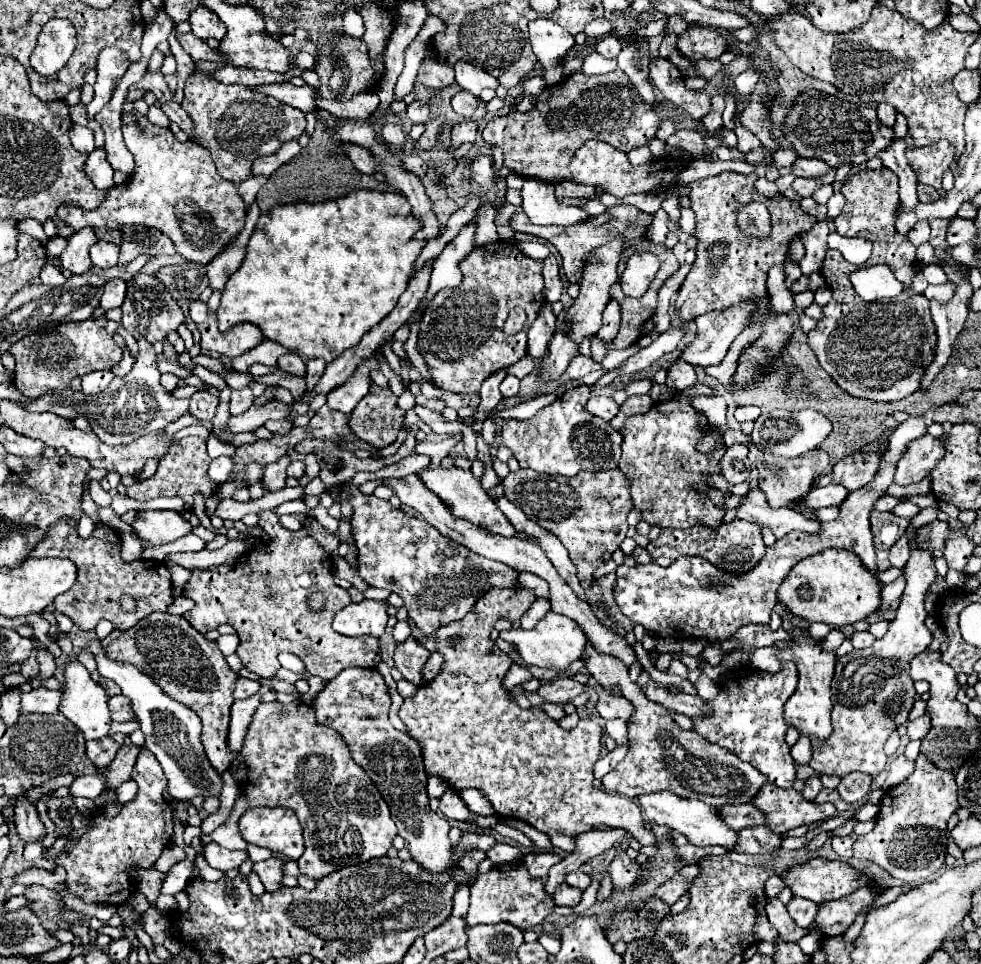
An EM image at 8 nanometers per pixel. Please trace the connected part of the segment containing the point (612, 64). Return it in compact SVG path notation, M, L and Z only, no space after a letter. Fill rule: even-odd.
M596 53L596 55L592 55L592 57L588 57L588 59L584 59L584 63L582 63L582 73L584 75L602 75L602 73L610 73L610 71L614 71L617 68L617 60L614 59L606 59L606 57L602 57L600 53Z

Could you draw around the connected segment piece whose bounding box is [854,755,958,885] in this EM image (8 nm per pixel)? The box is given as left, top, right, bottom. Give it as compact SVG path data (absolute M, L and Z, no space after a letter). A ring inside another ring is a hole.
M918 755L916 767L908 775L908 779L904 779L900 785L896 785L884 793L884 797L880 801L880 813L876 817L876 827L868 835L858 837L858 841L854 843L854 857L878 863L892 877L900 879L906 885L924 883L924 881L932 879L944 867L946 841L948 841L946 821L956 811L958 811L958 801L956 801L954 773L952 771L936 771L936 767L932 767L932 763L928 763L928 759L924 759L924 755Z

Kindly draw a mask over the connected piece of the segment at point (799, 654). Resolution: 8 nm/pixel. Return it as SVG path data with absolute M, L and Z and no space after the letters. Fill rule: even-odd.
M788 611L782 613L782 627L790 629L792 625L800 627L804 631L802 637L796 639L796 645L790 647L790 649L774 649L774 647L762 647L756 650L750 650L748 653L748 659L751 665L754 667L760 667L764 671L780 671L782 667L782 661L794 661L796 667L798 667L798 687L792 695L792 699L786 701L786 707L784 707L784 719L788 723L788 727L794 727L800 735L808 737L808 739L828 739L830 733L832 733L832 719L830 719L830 713L832 713L832 677L834 677L834 663L836 663L836 655L834 653L826 653L822 651L818 645L816 645L816 639L812 639L808 633L806 633L806 627L808 623L804 623L802 619L790 615Z

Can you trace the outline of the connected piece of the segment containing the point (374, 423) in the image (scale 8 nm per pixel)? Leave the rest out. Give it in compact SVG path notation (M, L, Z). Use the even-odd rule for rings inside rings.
M372 383L368 395L350 413L352 431L376 449L396 441L402 429L404 411L396 405L396 395L390 389L380 389Z

